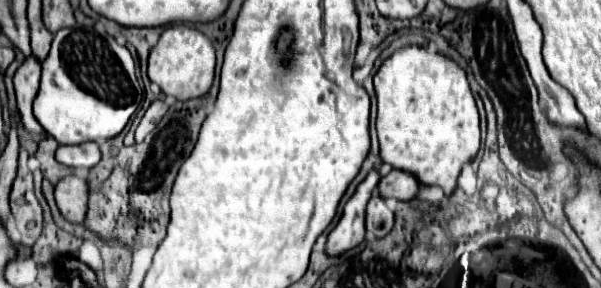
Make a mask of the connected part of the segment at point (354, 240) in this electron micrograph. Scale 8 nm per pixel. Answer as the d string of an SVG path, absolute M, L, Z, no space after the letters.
M378 161L370 169L366 179L356 187L354 195L348 199L338 225L328 235L328 243L326 243L326 253L328 255L340 255L340 253L344 253L344 251L348 251L348 249L352 249L352 247L356 247L358 243L364 241L364 235L366 235L366 225L364 225L366 205L368 205L368 199L372 197L372 191L380 183L380 173L378 173L380 163L382 161Z

